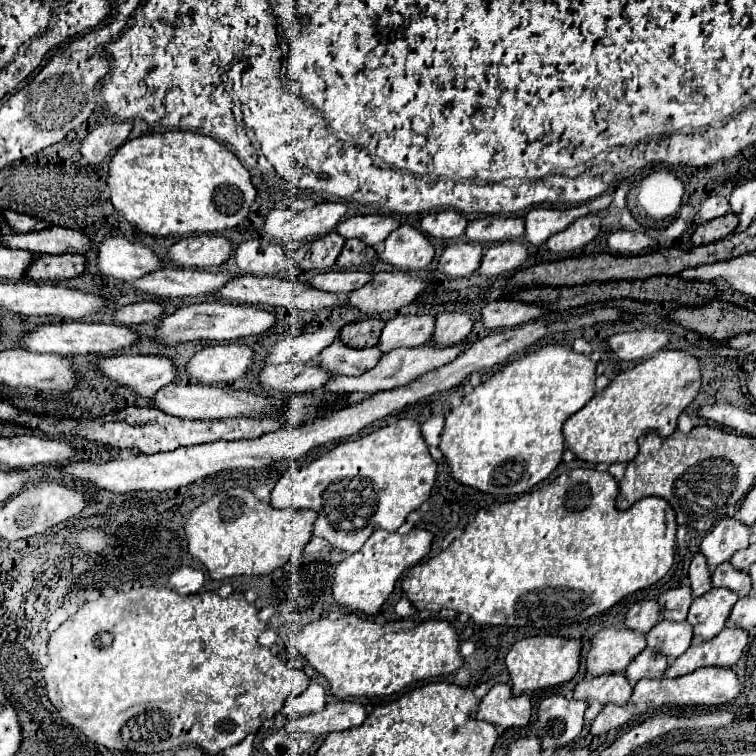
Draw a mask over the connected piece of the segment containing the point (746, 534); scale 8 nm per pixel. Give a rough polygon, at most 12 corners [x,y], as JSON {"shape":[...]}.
{"shape":[[720,520],[702,540],[700,552],[714,570],[748,548],[750,528]]}

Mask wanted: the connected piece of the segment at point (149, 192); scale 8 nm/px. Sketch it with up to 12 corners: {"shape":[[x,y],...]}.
{"shape":[[190,130],[110,160],[114,208],[150,236],[244,222],[248,170]]}

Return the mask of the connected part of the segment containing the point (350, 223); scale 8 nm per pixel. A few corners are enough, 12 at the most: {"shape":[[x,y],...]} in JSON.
{"shape":[[354,216],[336,232],[376,246],[396,230],[392,216]]}

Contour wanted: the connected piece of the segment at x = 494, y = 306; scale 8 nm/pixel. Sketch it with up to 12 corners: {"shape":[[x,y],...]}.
{"shape":[[514,300],[482,308],[488,330],[522,326],[546,310]]}

